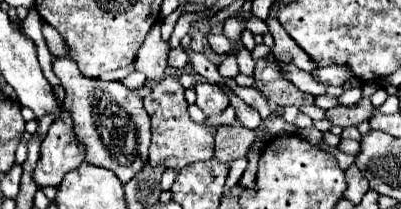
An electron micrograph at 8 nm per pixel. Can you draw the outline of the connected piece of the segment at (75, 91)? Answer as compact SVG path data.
M55 58L53 72L65 88L63 106L73 114L73 130L77 142L85 148L85 162L111 170L123 184L127 184L147 164L151 126L149 114L141 106L141 98L149 92L149 88L131 90L121 82L87 78L79 72L79 66L69 58Z

